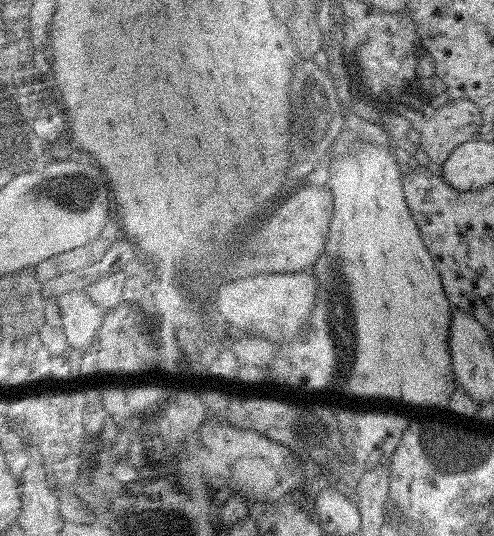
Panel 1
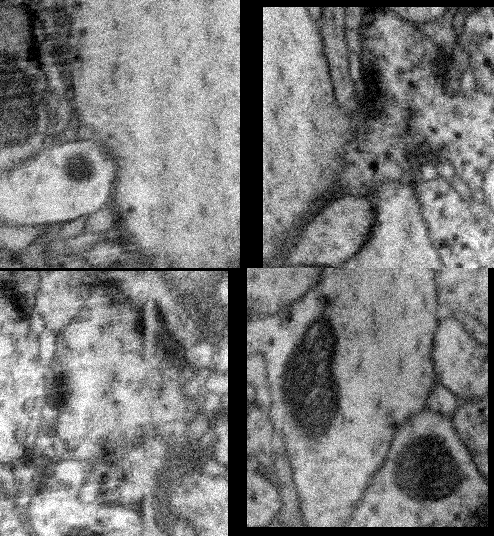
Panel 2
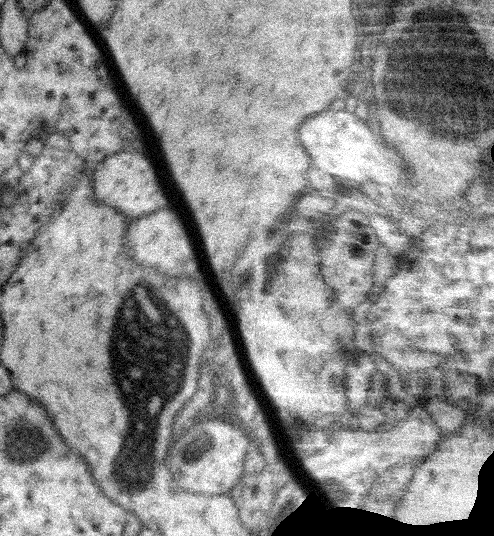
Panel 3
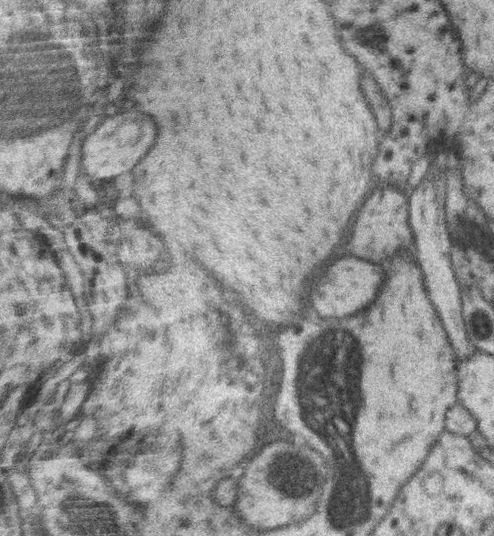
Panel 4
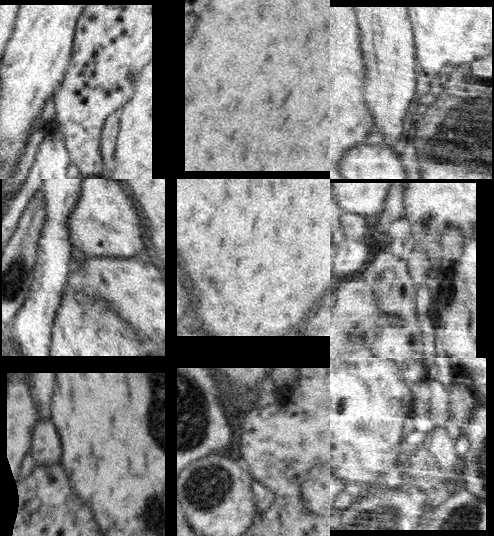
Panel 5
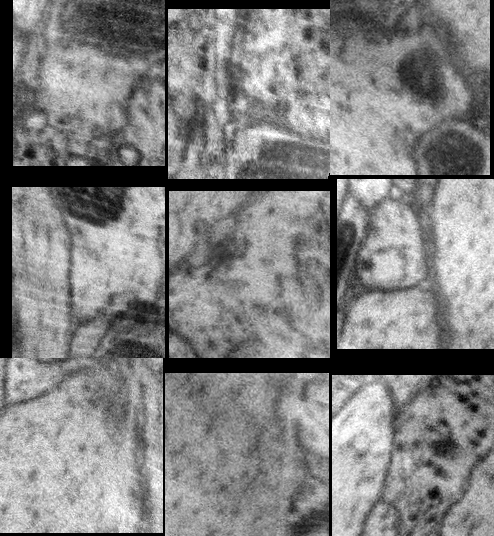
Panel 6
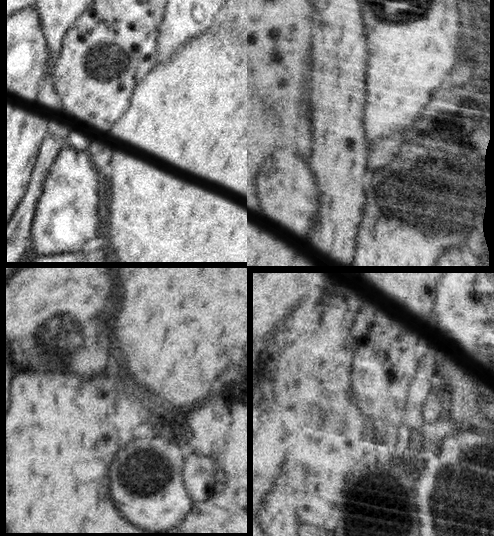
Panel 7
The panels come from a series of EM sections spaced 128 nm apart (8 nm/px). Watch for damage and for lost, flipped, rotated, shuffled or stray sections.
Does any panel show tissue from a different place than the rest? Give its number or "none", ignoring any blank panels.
none

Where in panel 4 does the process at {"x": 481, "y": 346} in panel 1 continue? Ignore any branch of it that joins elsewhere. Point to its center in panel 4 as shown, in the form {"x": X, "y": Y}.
{"x": 484, "y": 392}

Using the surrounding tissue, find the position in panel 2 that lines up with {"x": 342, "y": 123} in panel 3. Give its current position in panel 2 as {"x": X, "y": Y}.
{"x": 87, "y": 154}

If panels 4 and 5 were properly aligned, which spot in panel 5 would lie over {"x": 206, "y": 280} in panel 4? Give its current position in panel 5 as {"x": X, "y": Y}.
{"x": 320, "y": 305}

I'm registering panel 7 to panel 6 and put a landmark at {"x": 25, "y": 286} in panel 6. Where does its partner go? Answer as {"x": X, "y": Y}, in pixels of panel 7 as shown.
{"x": 328, "y": 76}

